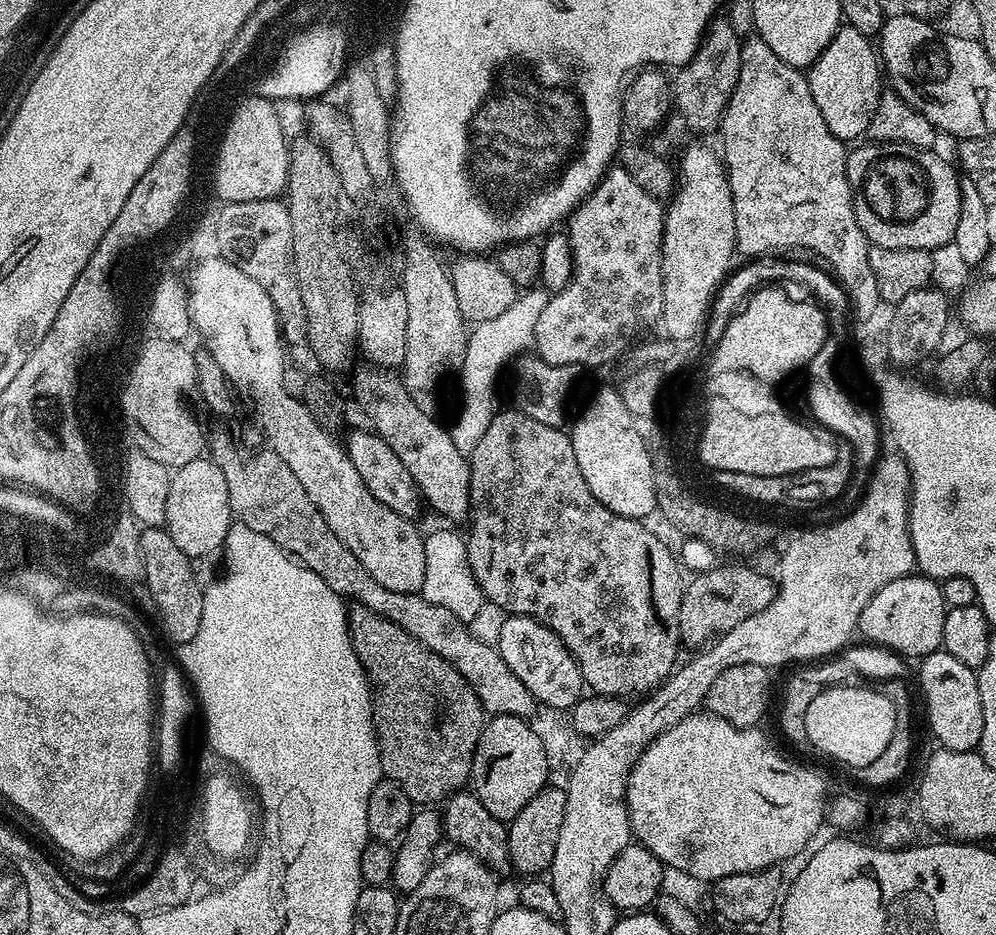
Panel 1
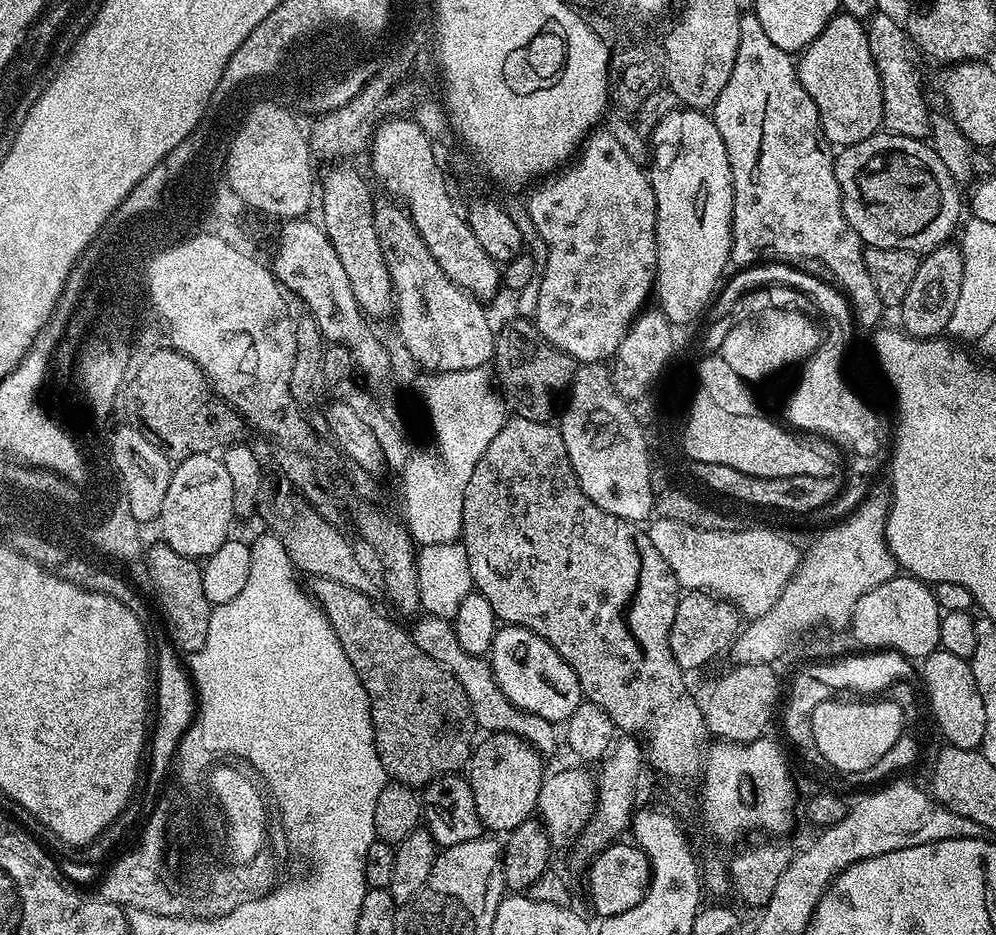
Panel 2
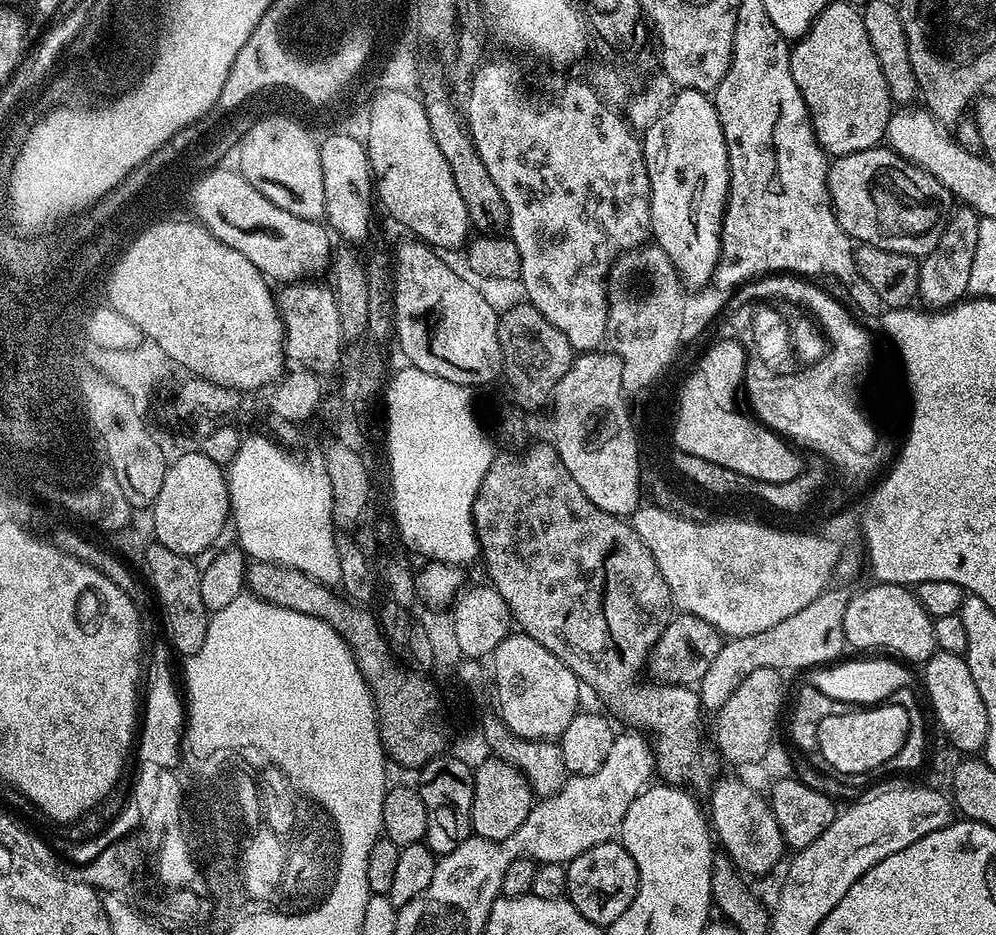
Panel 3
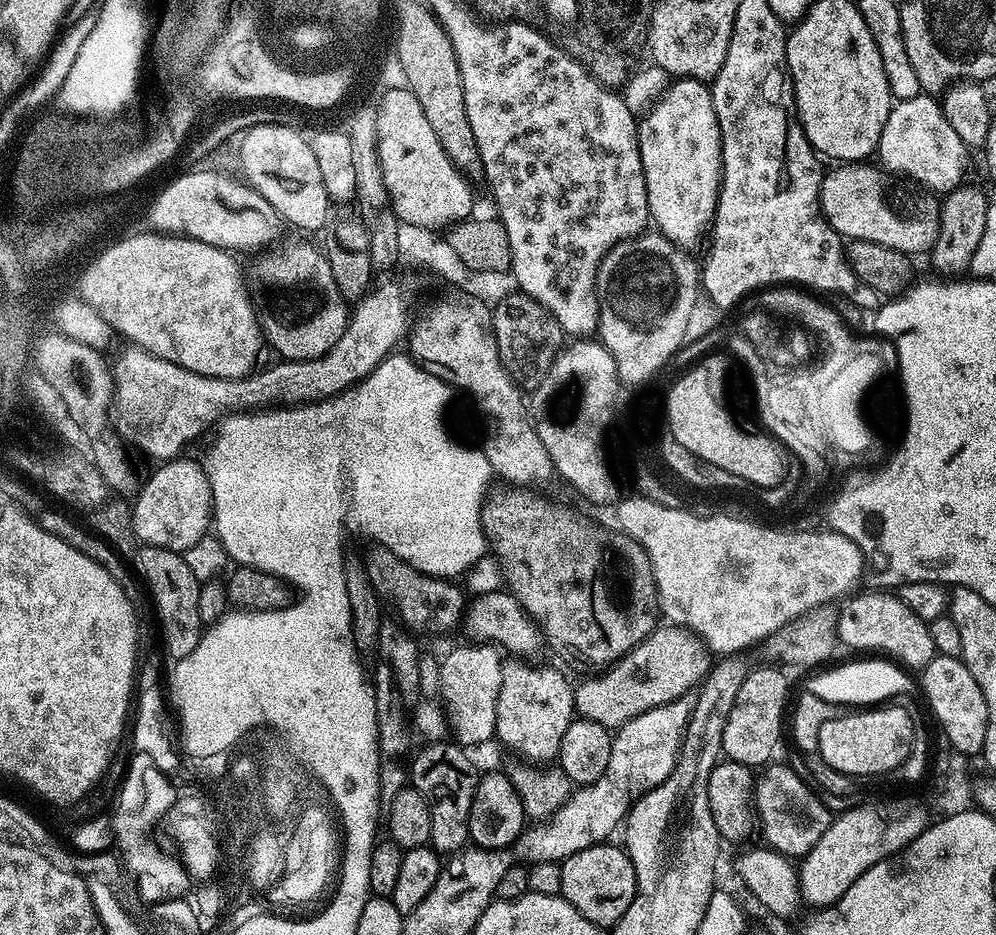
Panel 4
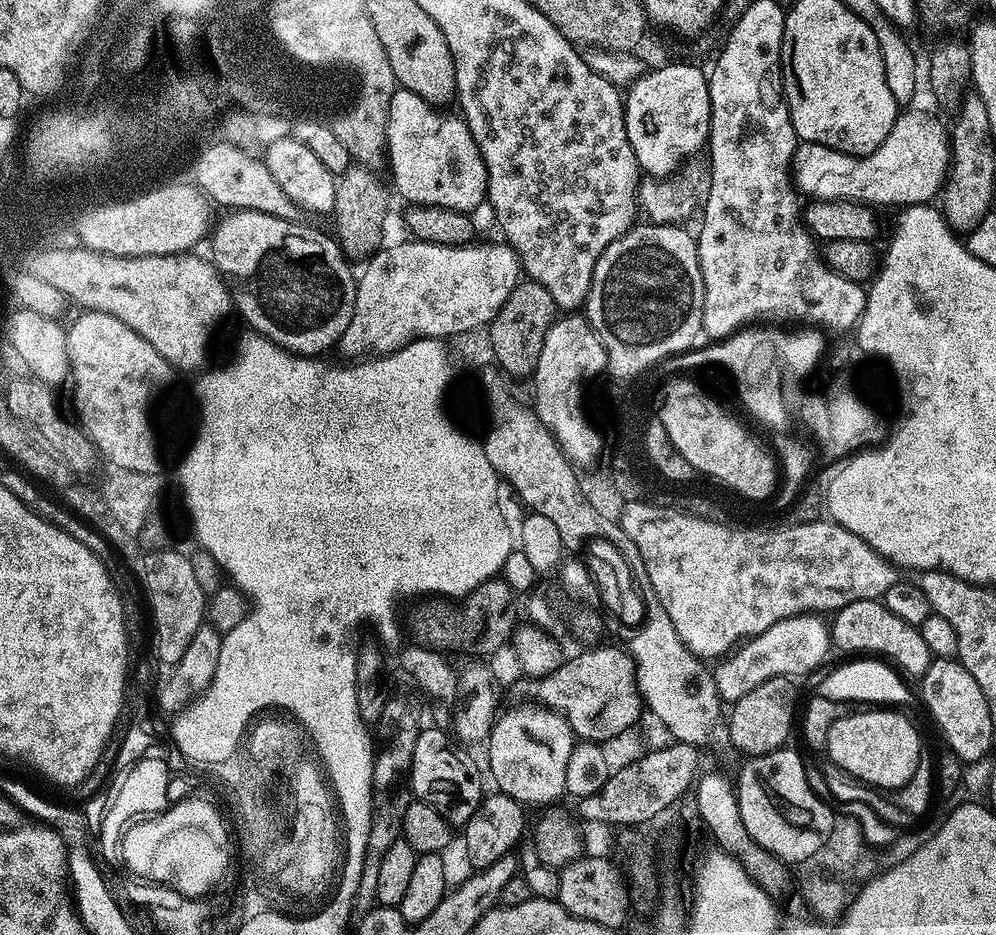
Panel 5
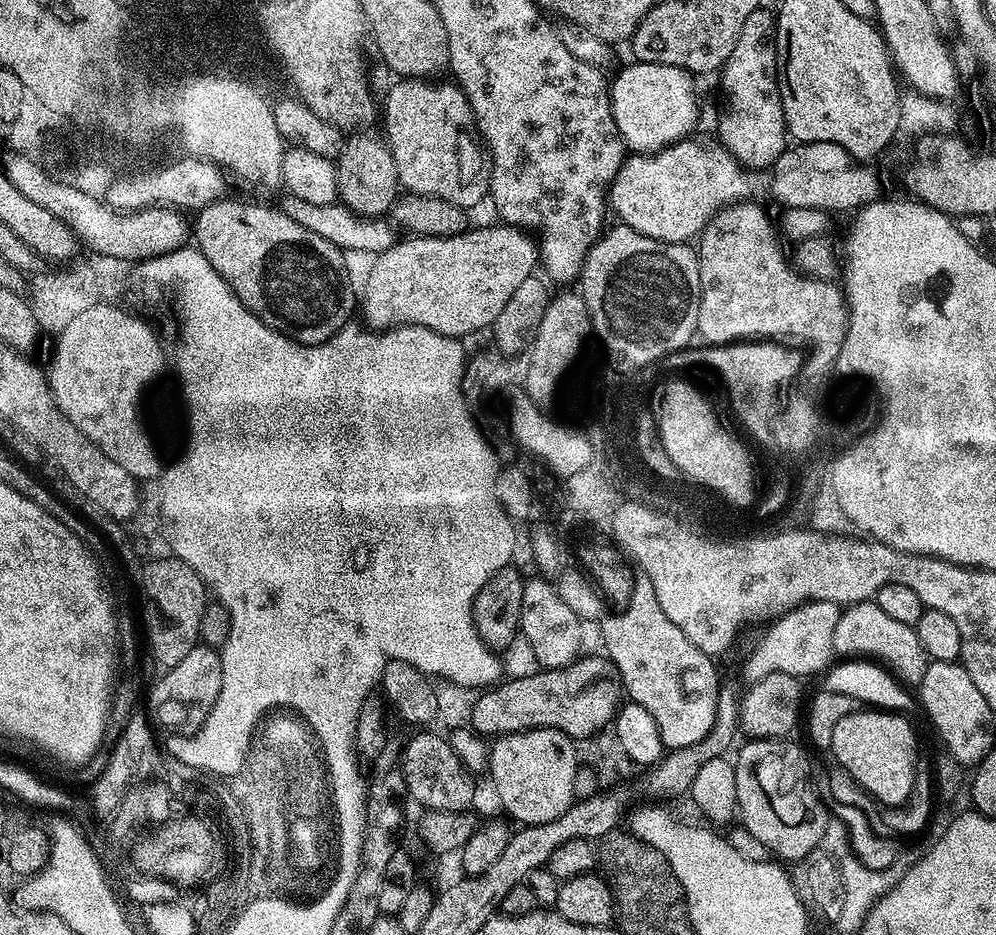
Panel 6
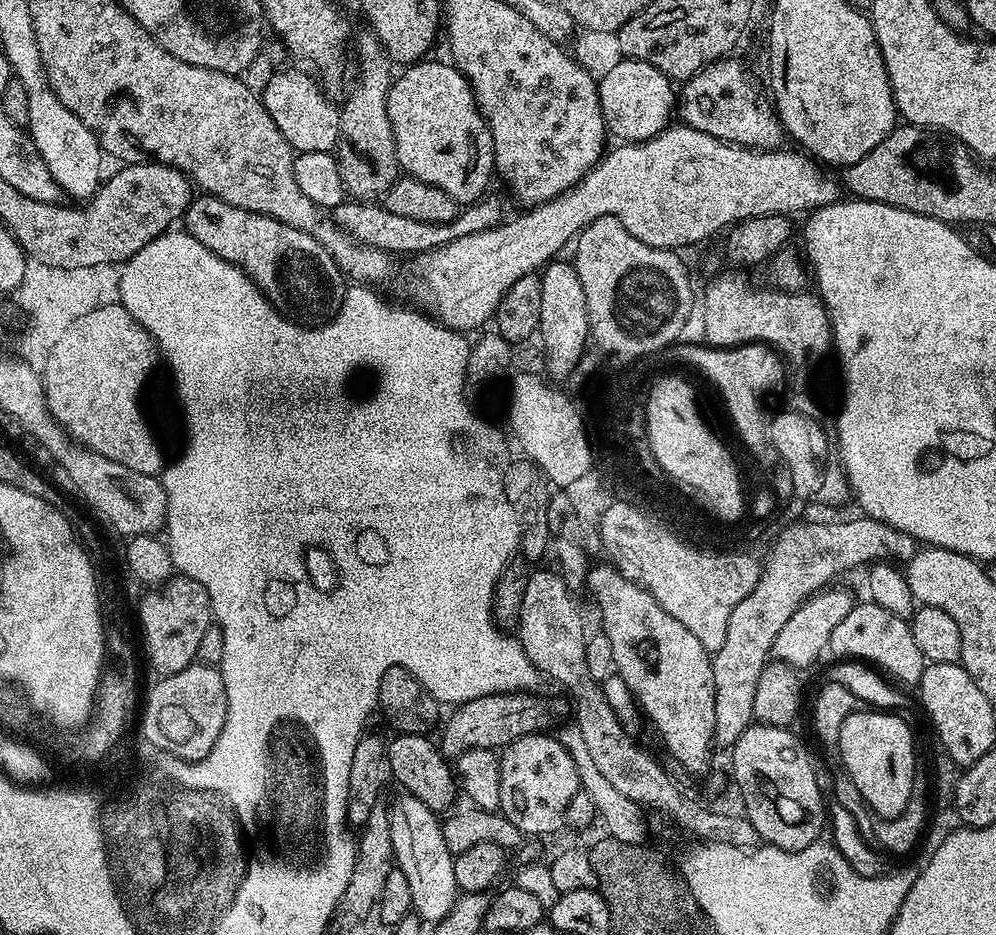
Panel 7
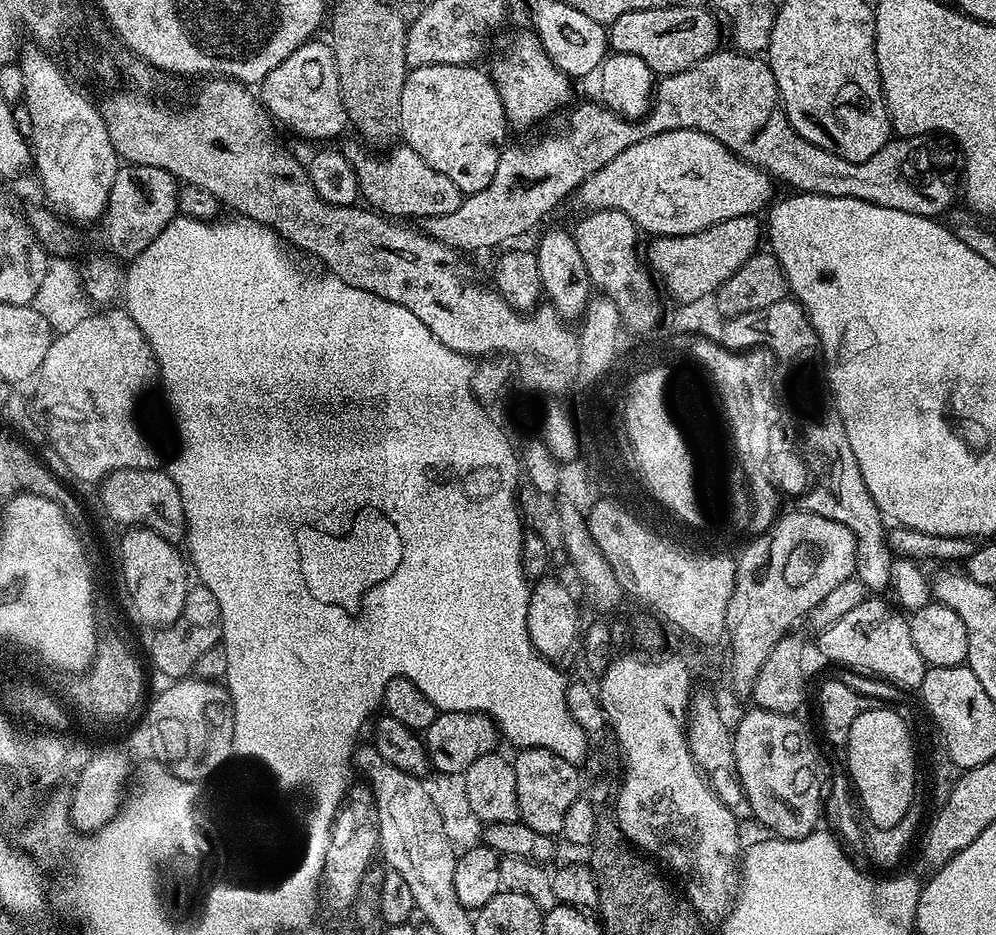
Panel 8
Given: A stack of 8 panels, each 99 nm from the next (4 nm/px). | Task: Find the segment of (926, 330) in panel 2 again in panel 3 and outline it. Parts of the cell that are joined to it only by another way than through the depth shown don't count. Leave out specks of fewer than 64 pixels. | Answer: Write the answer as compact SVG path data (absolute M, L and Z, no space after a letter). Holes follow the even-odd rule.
M959 205L952 210L942 230L942 238L938 238L938 246L934 246L934 250L919 261L918 300L921 305L951 306L959 304L969 295L970 268L974 261L974 250L977 249L980 219L968 205Z

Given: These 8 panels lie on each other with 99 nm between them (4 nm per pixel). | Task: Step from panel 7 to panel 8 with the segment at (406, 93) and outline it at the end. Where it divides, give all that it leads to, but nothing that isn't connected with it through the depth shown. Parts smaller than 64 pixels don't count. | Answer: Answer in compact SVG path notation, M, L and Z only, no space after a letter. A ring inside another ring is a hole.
M435 64L413 68L404 77L400 99L400 136L426 166L446 174L462 194L486 190L505 147L504 128L509 127L504 103L492 77L480 66Z

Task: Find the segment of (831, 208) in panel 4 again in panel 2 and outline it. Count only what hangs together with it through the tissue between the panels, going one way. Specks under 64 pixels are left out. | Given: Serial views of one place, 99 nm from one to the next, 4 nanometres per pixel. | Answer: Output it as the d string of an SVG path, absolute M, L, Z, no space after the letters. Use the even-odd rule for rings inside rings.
M887 130L874 133L862 142L845 144L835 153L834 174L840 187L840 205L846 222L869 248L897 248L917 254L927 254L945 243L961 223L960 192L950 170L942 166L942 158L931 143L905 136L895 136Z

